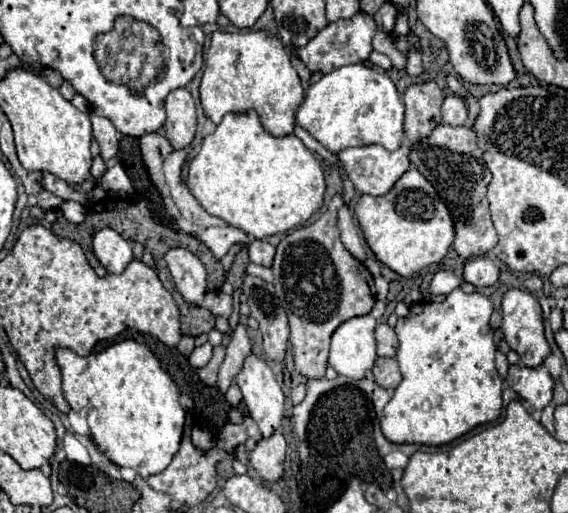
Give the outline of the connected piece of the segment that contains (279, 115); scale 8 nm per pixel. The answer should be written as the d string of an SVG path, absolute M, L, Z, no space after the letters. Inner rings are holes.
M268 30L214 32L204 58L200 98L206 116L214 124L218 124L228 112L256 110L266 132L276 136L292 134L296 110L304 100L304 88L298 72L290 64L288 52L276 36L270 36Z

